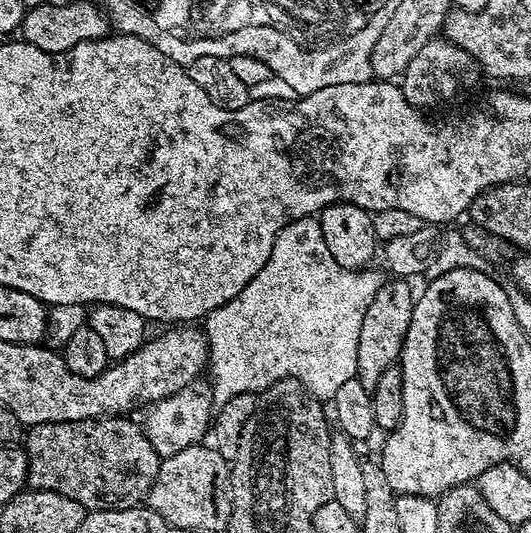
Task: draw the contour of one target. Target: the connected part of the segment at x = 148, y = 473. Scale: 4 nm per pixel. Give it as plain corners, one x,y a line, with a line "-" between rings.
128,416
92,418
77,422
51,422
38,424
27,431
28,486
34,490
58,492
58,496
70,496
78,500
85,511
128,510
141,505
147,499
150,488
160,471
161,456
144,435
139,421
131,422

